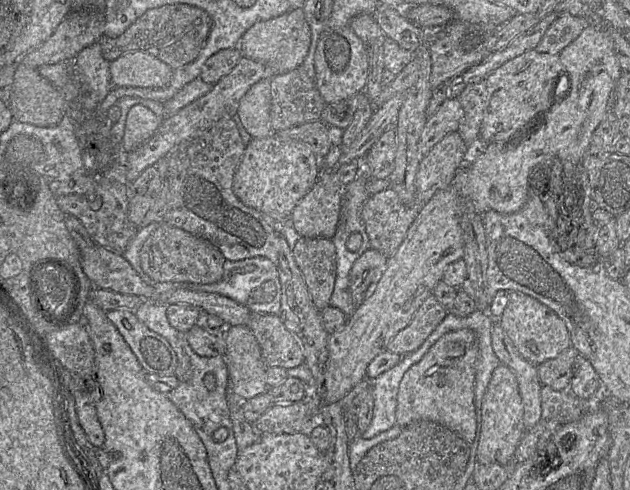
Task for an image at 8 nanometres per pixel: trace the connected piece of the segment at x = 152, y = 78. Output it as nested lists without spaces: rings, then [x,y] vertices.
[[[130,51],[110,63],[114,87],[162,88],[169,84],[173,69],[155,56]]]

